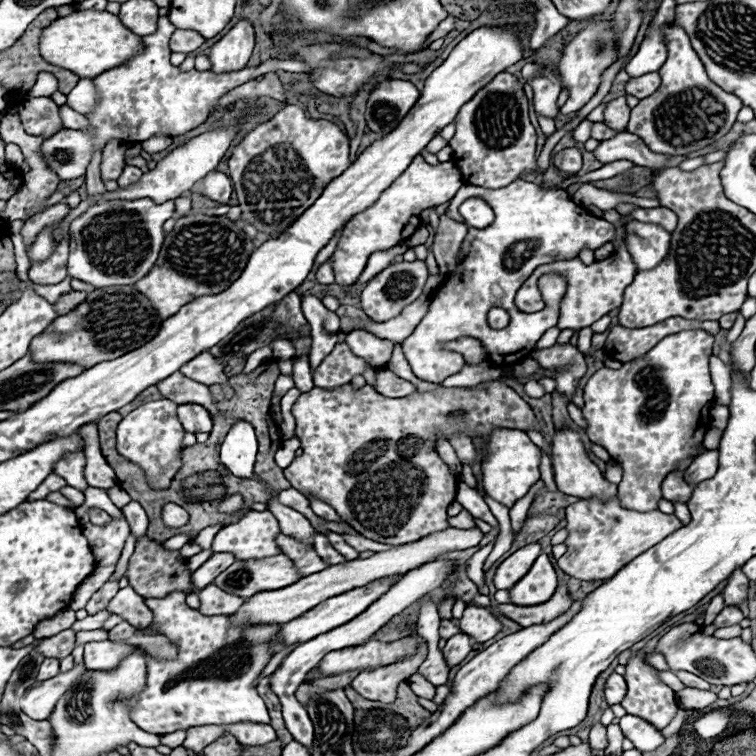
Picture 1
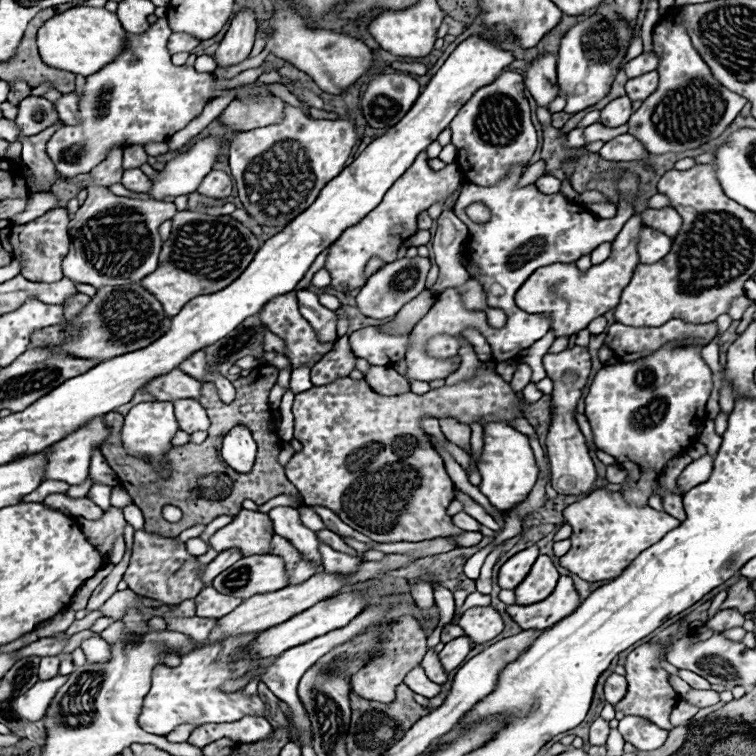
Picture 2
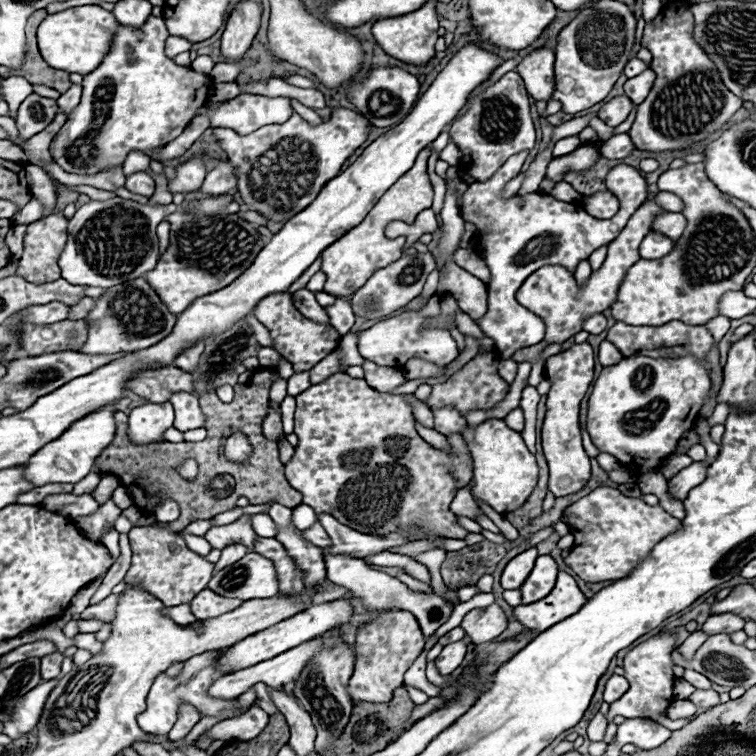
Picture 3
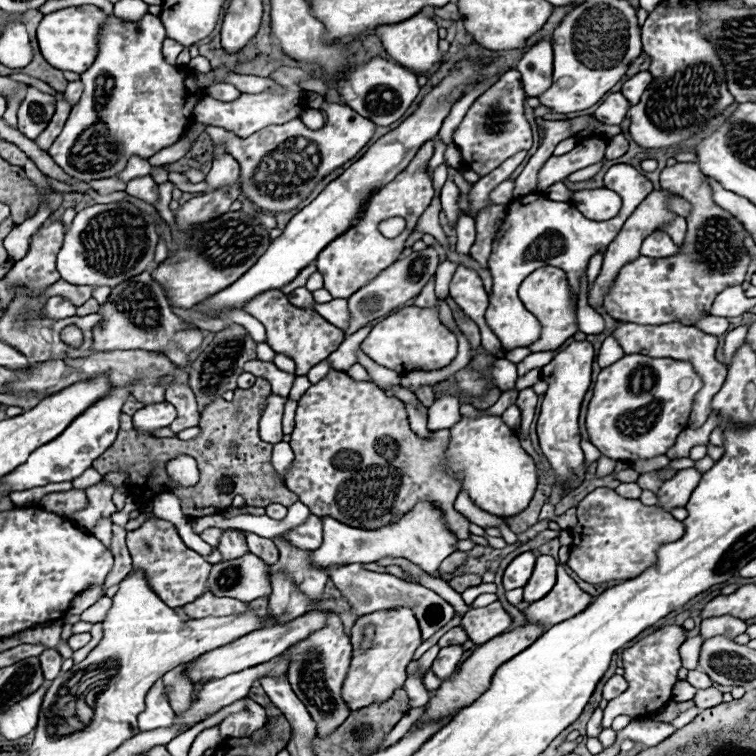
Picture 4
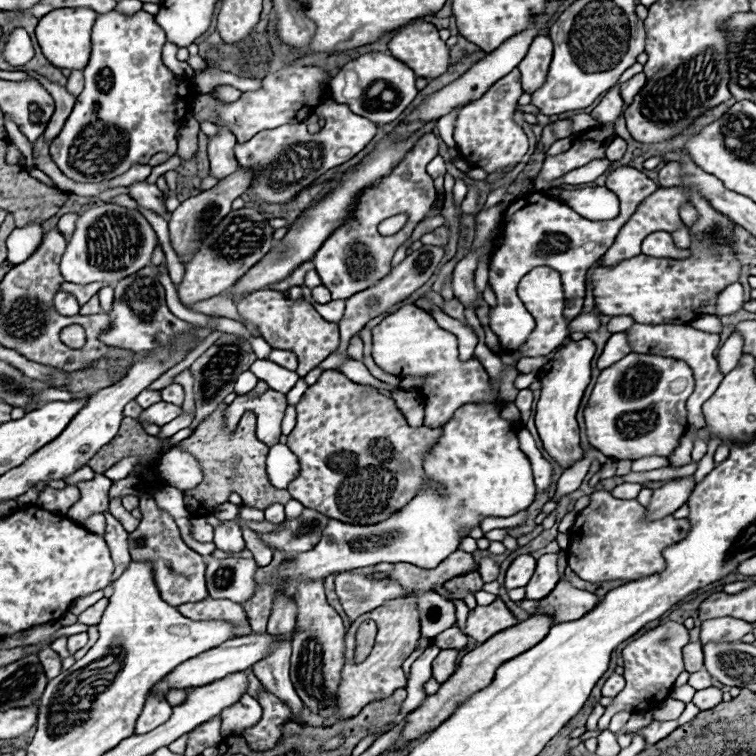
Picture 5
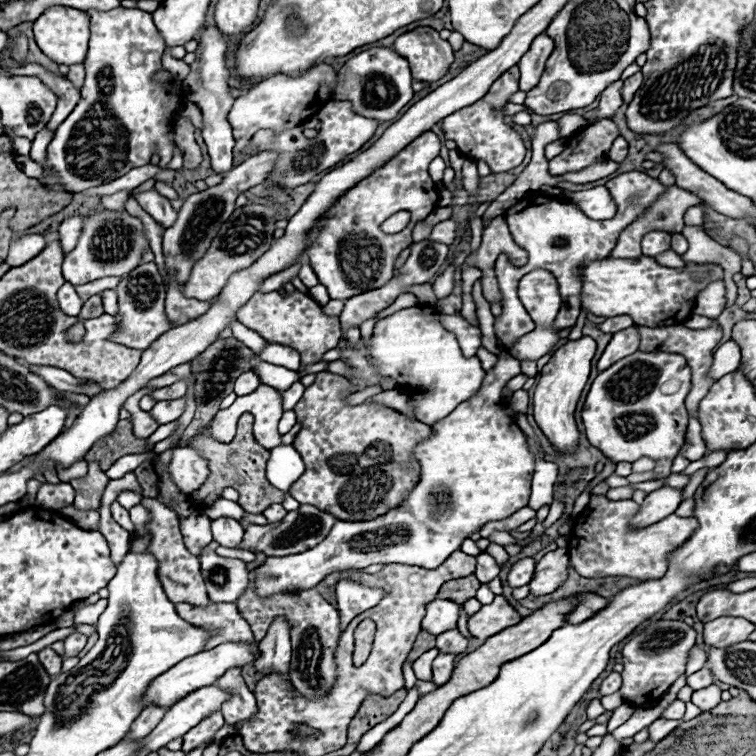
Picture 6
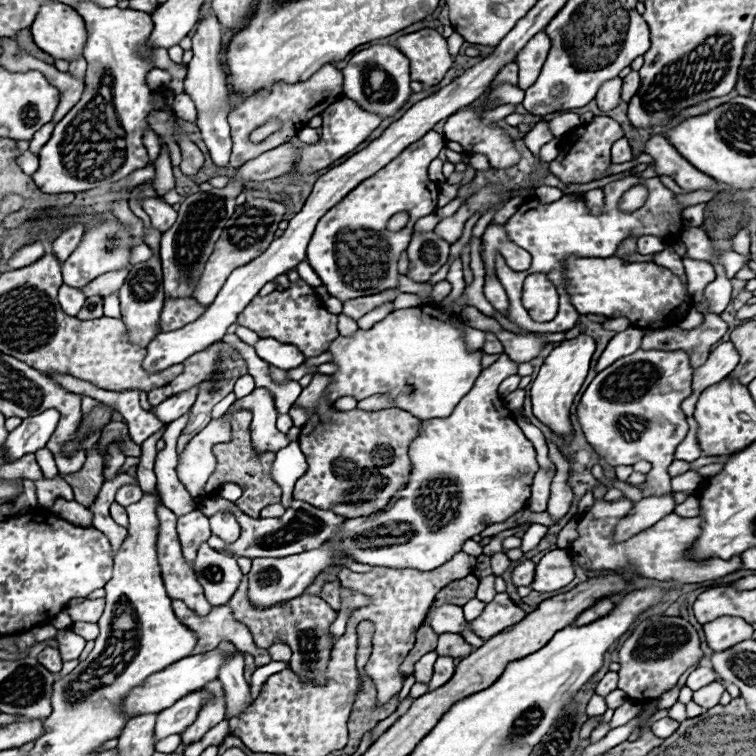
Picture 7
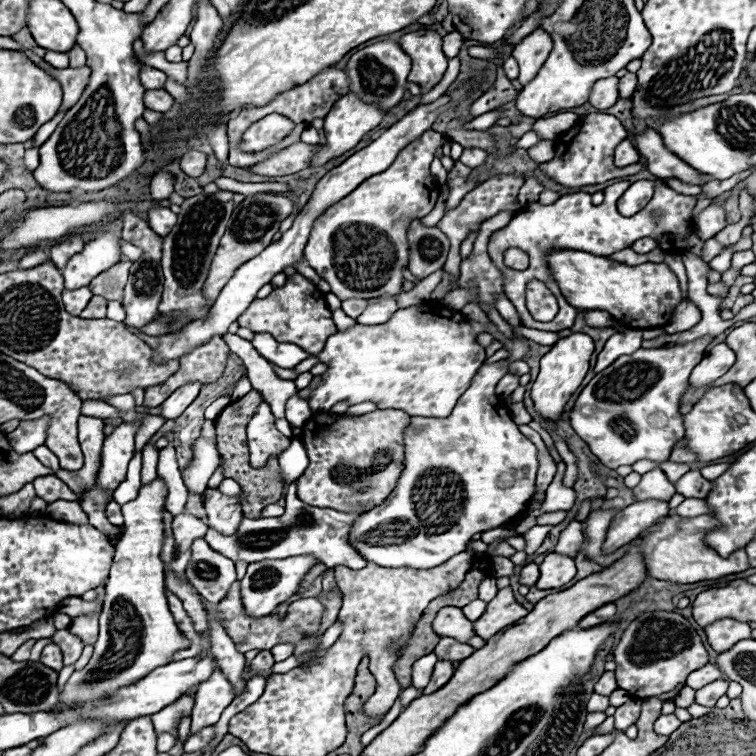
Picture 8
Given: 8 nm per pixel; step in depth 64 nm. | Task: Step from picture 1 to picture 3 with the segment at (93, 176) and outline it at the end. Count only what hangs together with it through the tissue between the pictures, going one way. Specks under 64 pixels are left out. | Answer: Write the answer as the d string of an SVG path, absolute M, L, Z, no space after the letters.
M118 196L104 202L86 202L68 222L68 242L58 260L62 278L76 286L110 288L148 274L158 264L160 256L156 226L176 210L176 204L152 206Z

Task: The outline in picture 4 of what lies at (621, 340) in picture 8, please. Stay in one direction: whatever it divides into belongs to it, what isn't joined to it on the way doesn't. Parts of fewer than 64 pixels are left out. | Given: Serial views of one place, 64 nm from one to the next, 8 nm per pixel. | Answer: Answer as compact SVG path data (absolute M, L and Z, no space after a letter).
M608 336L608 338L602 342L600 354L598 354L598 364L600 364L602 368L606 368L606 366L618 362L622 356L624 356L624 352L622 352L620 344L618 344L612 336Z

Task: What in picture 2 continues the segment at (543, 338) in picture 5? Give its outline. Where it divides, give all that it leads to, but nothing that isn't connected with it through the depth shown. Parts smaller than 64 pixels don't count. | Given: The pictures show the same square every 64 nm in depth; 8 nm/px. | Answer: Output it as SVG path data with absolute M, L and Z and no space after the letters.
M638 214L632 216L618 234L618 238L612 242L612 254L608 256L608 260L590 266L590 270L586 272L580 272L576 262L572 264L556 262L538 268L516 292L516 306L530 314L550 314L552 330L556 332L556 336L572 336L588 328L588 324L594 318L604 316L608 310L620 304L620 294L626 288L626 284L630 284L632 272L638 264L636 240L638 240L638 228L642 226L644 226L642 218Z

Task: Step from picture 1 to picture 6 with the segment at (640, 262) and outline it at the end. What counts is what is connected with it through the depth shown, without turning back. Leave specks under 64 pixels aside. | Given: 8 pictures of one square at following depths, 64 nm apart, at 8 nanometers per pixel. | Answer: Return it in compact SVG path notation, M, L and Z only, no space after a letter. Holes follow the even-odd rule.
M685 226L682 234L690 242L688 252L682 254L684 262L716 262L722 264L726 270L726 280L734 272L740 272L740 256L726 246L720 246L700 226ZM650 232L642 238L642 254L658 256L670 250L670 234L668 232Z

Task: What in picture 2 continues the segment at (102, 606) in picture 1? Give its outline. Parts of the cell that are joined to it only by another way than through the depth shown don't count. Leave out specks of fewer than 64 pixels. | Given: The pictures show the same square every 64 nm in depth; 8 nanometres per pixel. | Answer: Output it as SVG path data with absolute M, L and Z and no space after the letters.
M126 554L124 560L122 560L120 564L116 564L114 570L104 578L104 582L92 592L92 596L90 596L90 600L88 600L88 612L98 610L98 608L116 592L116 586L118 586L118 582L122 580L122 574L124 574L124 570L126 570L126 566L128 566L128 560L130 560L130 554Z

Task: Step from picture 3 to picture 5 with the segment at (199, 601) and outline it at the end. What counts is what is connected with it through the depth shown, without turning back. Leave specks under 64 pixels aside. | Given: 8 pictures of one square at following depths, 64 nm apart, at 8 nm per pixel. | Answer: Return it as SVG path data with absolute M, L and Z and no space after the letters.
M208 596L202 602L182 604L178 610L192 620L234 620L234 624L238 624L238 636L252 632L244 608L232 600L216 600Z

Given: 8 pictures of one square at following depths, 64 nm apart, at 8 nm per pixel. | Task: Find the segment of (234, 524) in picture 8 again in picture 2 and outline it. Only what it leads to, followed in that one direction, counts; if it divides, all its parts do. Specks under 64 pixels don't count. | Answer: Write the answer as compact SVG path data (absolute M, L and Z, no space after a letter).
M226 550L226 552L220 552L206 568L204 568L204 572L202 572L202 582L204 584L210 584L212 580L214 580L214 576L218 576L220 572L224 572L226 568L230 568L238 558L242 558L242 554L238 552L238 550Z

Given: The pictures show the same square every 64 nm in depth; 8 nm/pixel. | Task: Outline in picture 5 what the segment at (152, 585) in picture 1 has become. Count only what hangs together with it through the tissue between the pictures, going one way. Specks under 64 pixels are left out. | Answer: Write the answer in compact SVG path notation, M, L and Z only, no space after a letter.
M142 496L140 498L140 512L142 512L142 522L140 526L128 534L128 544L130 544L130 554L132 560L142 560L152 564L152 574L154 582L160 590L160 596L170 604L186 604L194 600L204 600L208 596L206 590L206 562L204 556L188 548L178 532L178 526L174 524L172 516L164 514L158 510L156 502L152 496Z

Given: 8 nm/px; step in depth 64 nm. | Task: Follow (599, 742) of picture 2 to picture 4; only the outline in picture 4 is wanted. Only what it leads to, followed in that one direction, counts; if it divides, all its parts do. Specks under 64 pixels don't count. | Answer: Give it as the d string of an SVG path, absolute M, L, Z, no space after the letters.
M598 708L588 722L588 738L598 738L602 732L602 710Z

